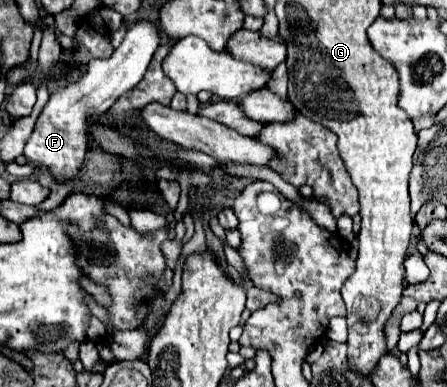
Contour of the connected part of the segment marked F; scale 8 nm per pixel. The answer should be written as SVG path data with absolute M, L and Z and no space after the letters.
M139 22L127 30L123 44L113 52L111 58L89 60L83 74L65 88L59 88L51 94L47 106L37 118L35 130L25 144L25 158L49 166L57 180L67 180L77 174L81 168L85 150L87 150L87 124L93 118L99 118L101 112L107 112L121 94L131 90L145 76L153 52L159 46L159 30L151 22Z

